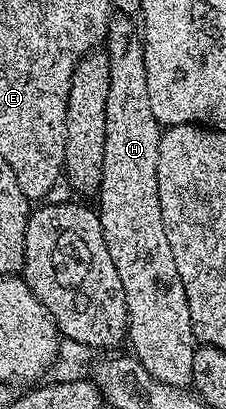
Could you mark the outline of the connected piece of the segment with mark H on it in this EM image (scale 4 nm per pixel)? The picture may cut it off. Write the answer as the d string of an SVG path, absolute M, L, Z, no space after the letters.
M112 17L108 21L108 33L106 36L106 54L110 61L110 93L106 97L106 153L102 157L102 181L98 192L100 207L98 214L102 233L106 241L106 249L110 249L110 261L114 261L114 269L118 269L118 278L122 281L122 289L126 297L128 306L128 334L127 342L132 342L130 348L131 354L158 381L162 381L171 387L180 387L188 389L192 387L192 378L194 377L194 353L198 346L196 334L192 331L192 322L190 321L190 305L186 301L186 289L182 289L182 281L178 277L178 265L174 265L174 252L170 249L170 241L166 237L164 228L164 218L162 209L158 201L158 149L160 148L160 137L162 134L162 125L154 117L153 111L150 110L150 93L146 89L146 65L144 64L144 45L139 34L132 32L129 20L124 17Z

